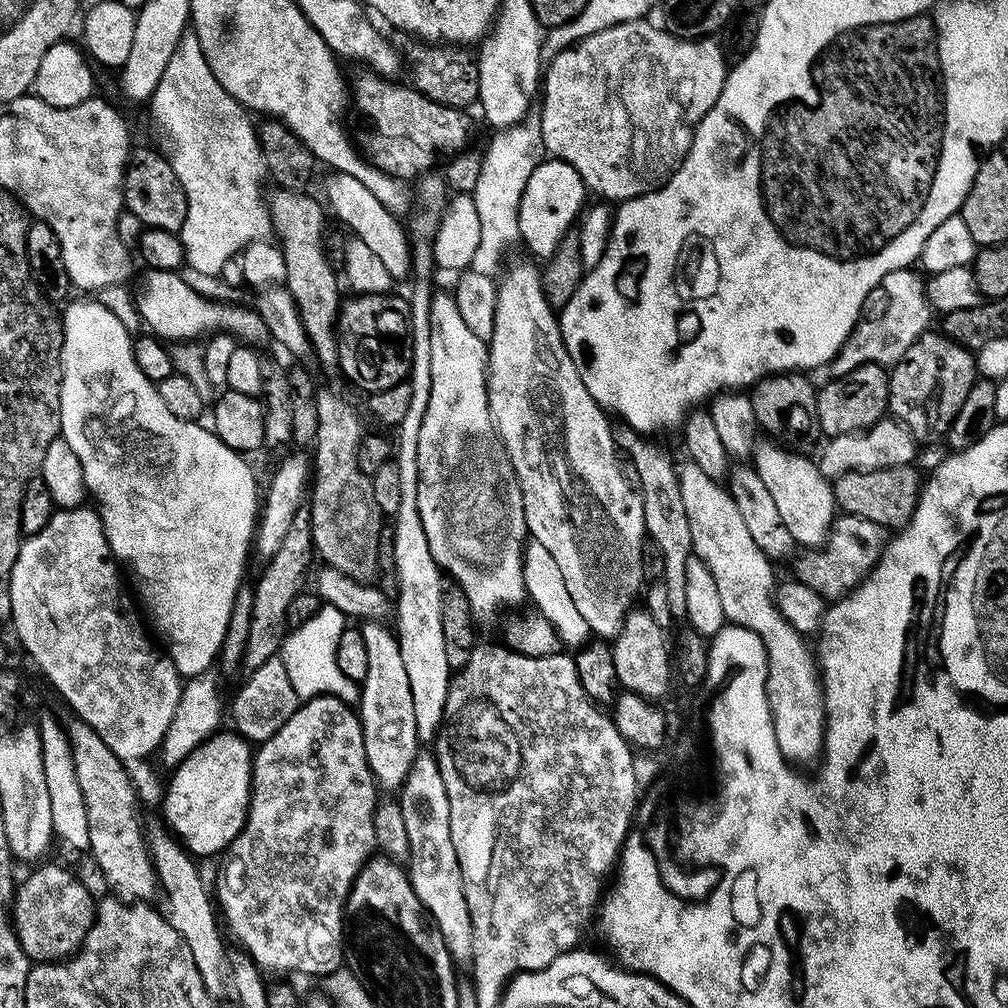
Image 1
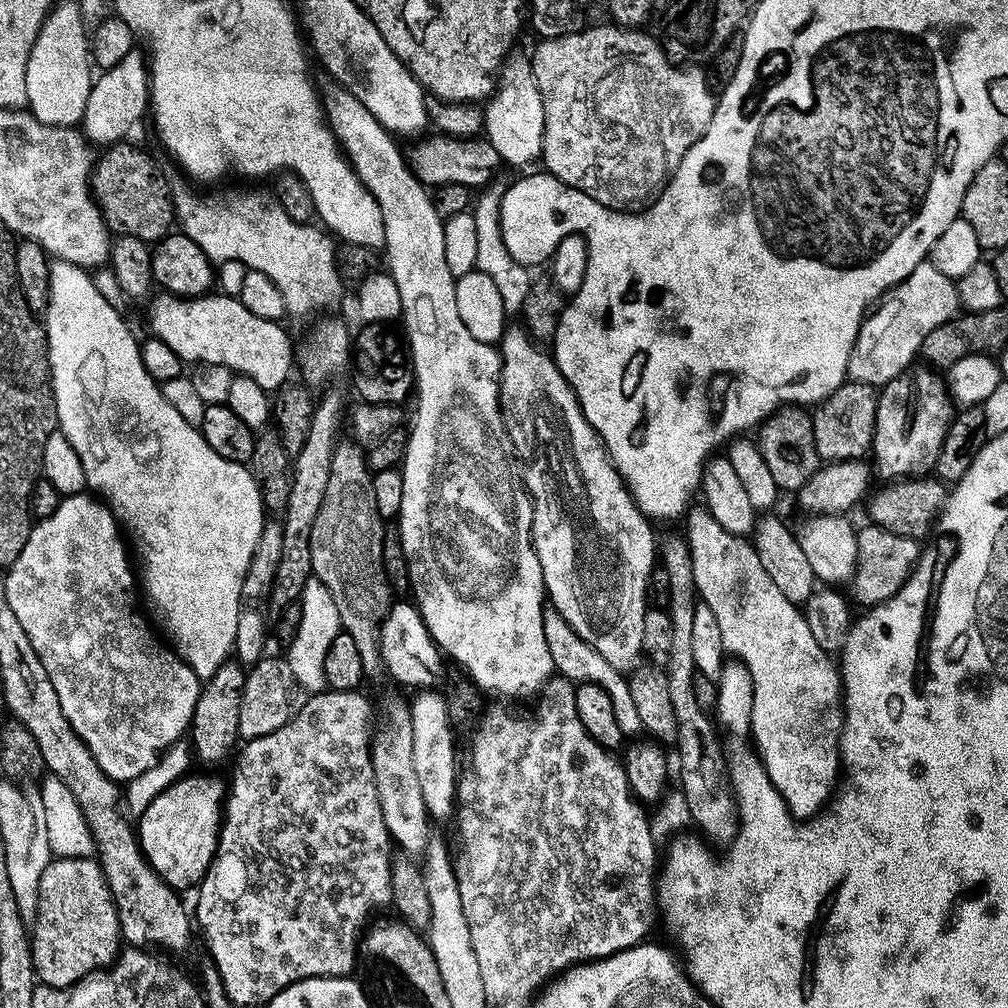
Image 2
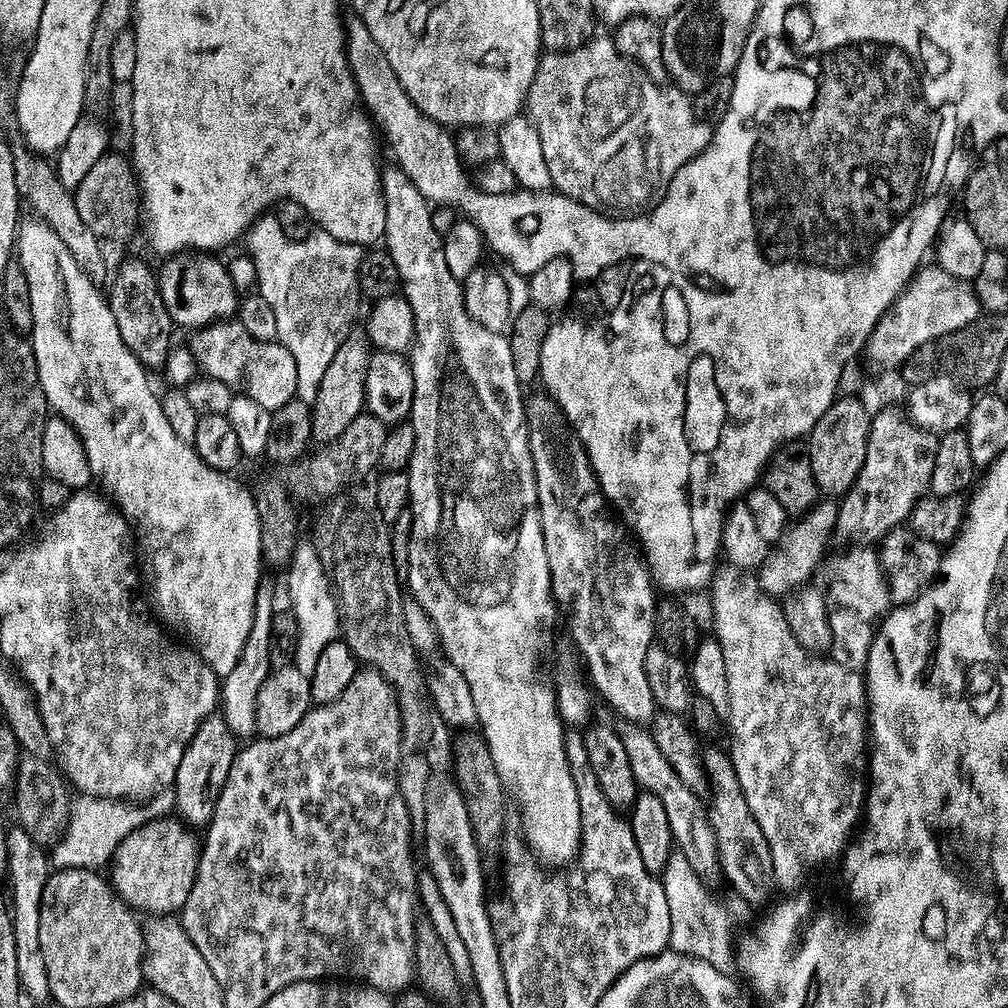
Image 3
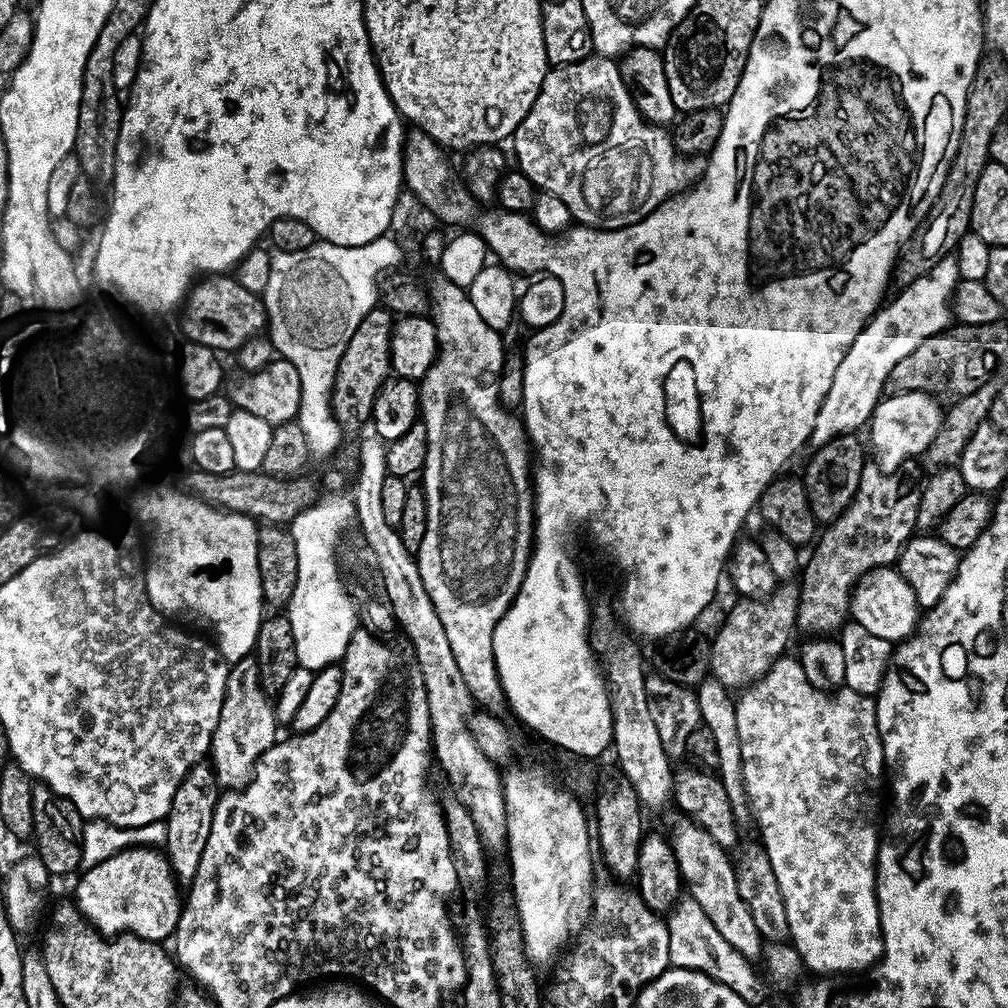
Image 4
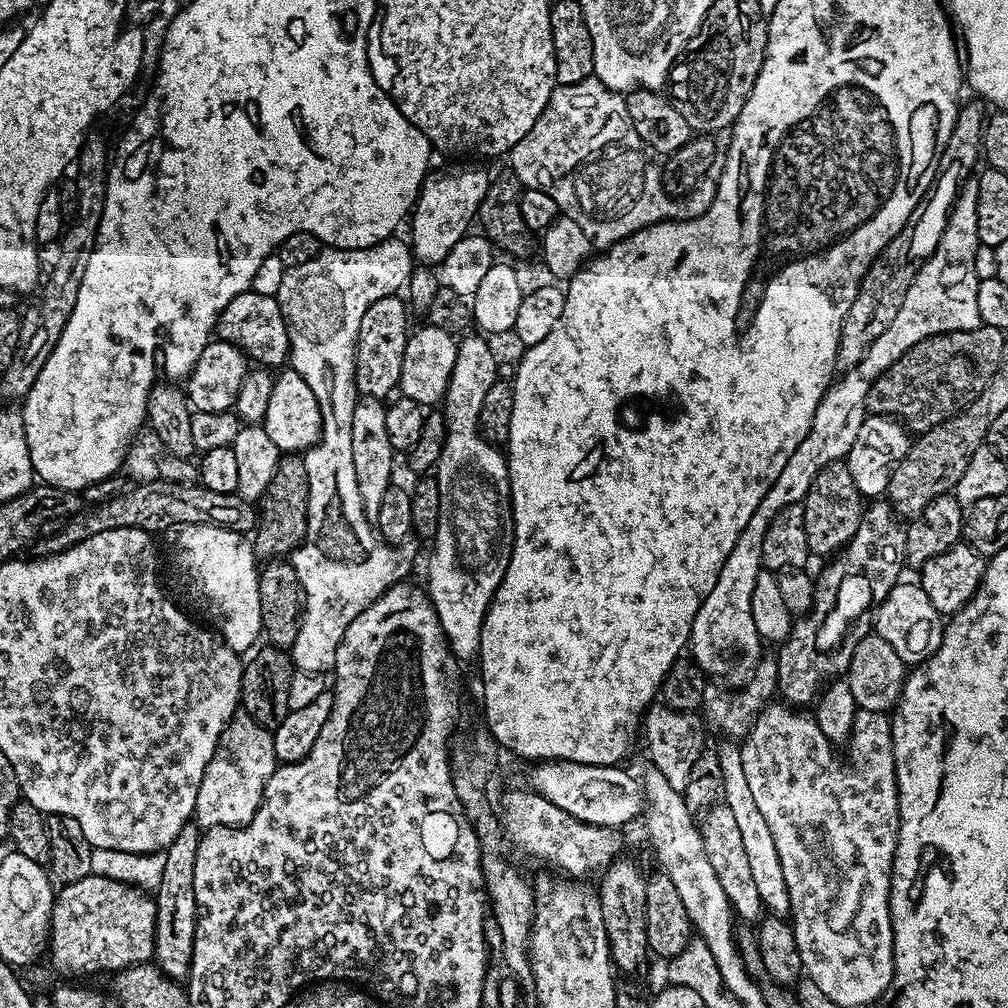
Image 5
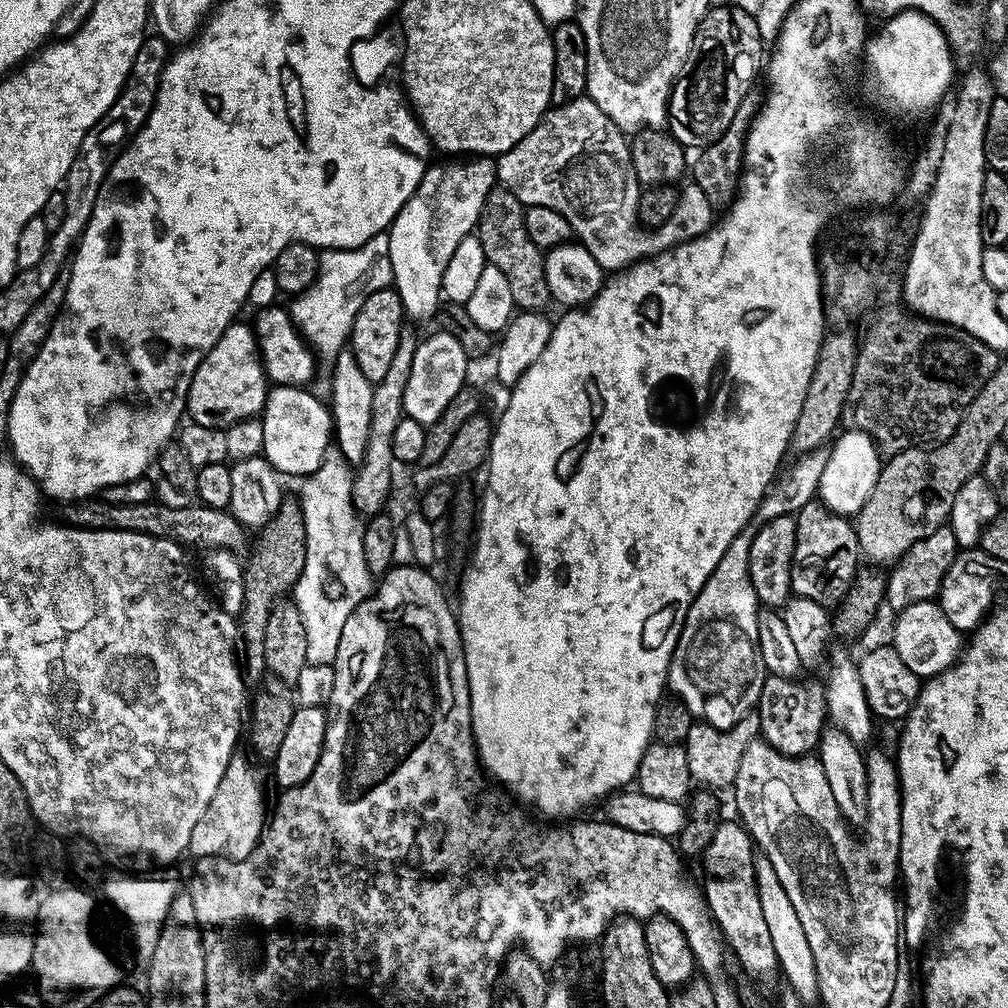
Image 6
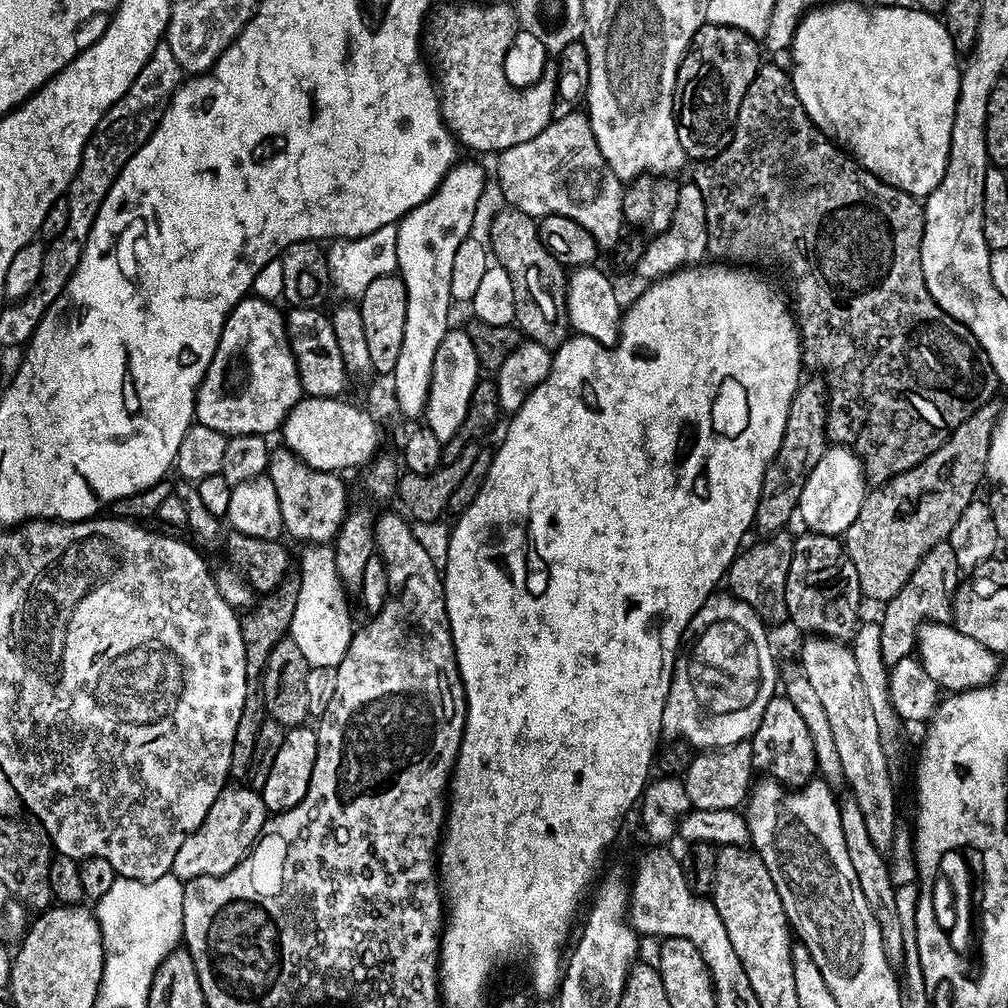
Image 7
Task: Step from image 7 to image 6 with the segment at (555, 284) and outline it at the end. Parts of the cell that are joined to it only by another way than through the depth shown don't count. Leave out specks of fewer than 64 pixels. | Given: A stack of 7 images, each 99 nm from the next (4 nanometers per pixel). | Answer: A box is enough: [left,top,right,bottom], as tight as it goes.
[478,188,553,310]

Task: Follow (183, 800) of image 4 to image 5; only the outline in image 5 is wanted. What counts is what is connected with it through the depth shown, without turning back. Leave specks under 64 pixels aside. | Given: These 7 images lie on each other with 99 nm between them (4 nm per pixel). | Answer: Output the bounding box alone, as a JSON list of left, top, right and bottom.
[154,822,201,982]

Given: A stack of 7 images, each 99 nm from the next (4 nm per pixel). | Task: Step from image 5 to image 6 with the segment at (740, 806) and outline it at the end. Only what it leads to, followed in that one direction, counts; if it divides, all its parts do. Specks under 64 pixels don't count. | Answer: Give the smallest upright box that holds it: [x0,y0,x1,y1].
[754,854,820,1006]

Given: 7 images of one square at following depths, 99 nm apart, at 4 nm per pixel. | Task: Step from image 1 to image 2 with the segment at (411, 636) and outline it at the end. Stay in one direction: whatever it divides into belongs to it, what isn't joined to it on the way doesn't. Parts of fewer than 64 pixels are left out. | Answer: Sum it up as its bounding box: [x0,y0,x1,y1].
[409,688,458,822]

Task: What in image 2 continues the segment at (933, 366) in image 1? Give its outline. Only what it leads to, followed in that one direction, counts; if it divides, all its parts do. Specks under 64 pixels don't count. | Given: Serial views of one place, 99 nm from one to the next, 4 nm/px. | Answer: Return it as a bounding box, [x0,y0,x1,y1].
[871,367,954,482]

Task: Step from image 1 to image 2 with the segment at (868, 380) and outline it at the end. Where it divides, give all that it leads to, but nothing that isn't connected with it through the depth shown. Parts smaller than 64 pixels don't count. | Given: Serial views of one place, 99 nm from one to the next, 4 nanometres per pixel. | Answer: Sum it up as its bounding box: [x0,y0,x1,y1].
[811,382,876,461]

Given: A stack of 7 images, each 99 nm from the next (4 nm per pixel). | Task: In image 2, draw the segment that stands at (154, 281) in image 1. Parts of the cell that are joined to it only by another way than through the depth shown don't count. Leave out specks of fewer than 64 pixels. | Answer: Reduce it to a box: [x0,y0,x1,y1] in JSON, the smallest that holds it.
[148,292,294,392]

